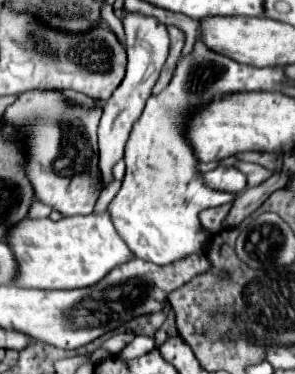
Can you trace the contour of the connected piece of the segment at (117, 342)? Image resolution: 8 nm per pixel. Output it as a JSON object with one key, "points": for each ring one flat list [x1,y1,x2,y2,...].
{"points":[[120,332,113,334,109,340,102,344,102,348,109,350,112,355,117,355,127,344,129,344,136,334,134,332]]}

